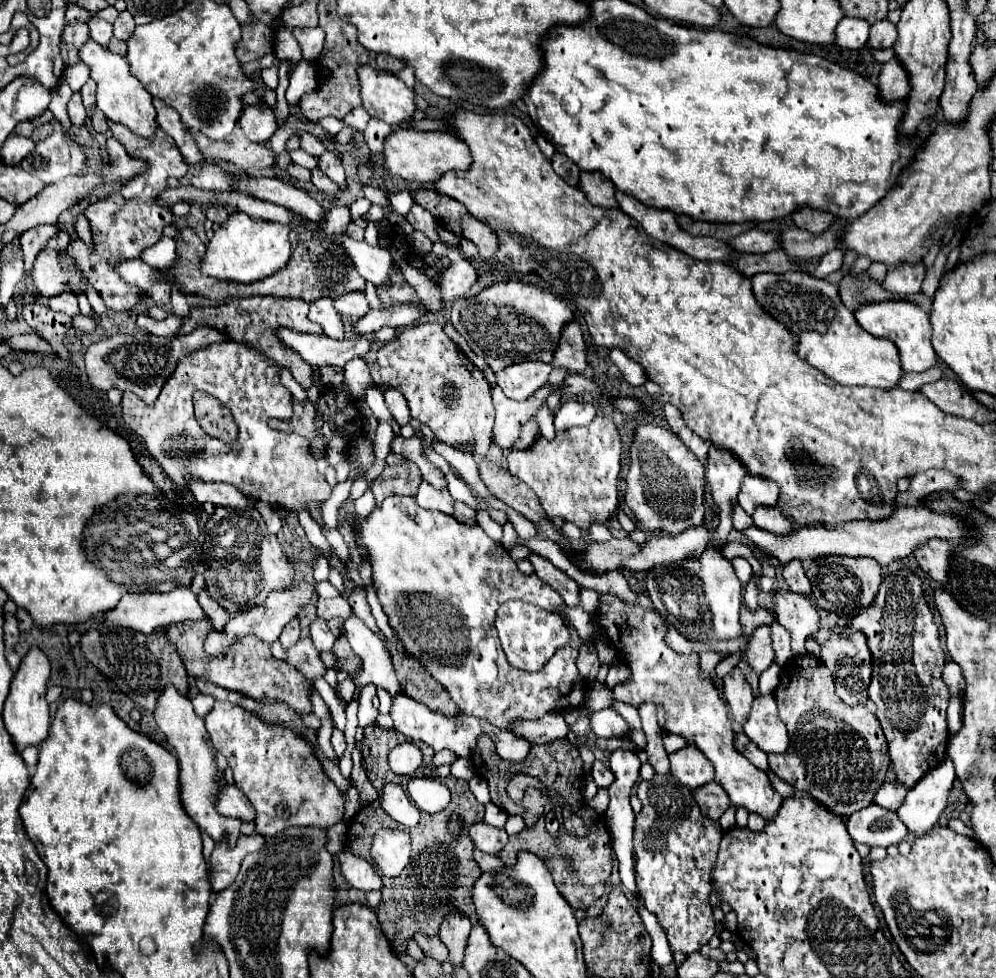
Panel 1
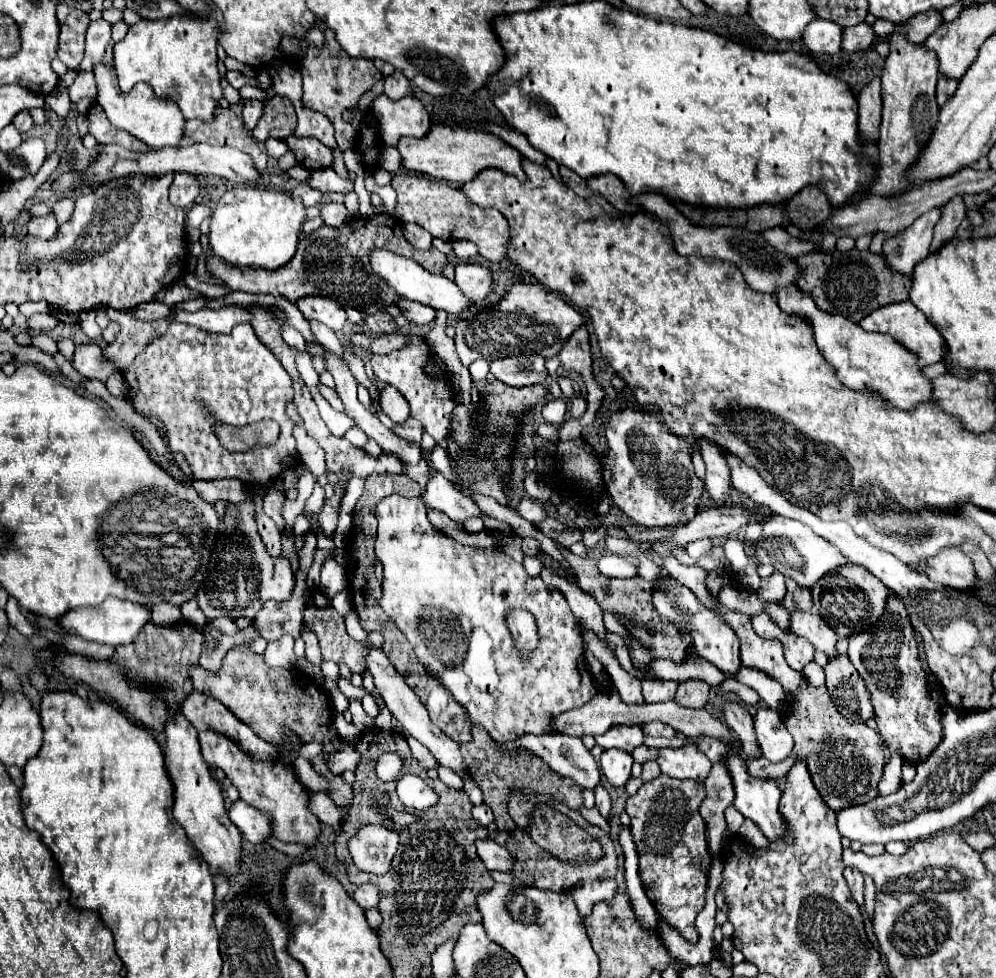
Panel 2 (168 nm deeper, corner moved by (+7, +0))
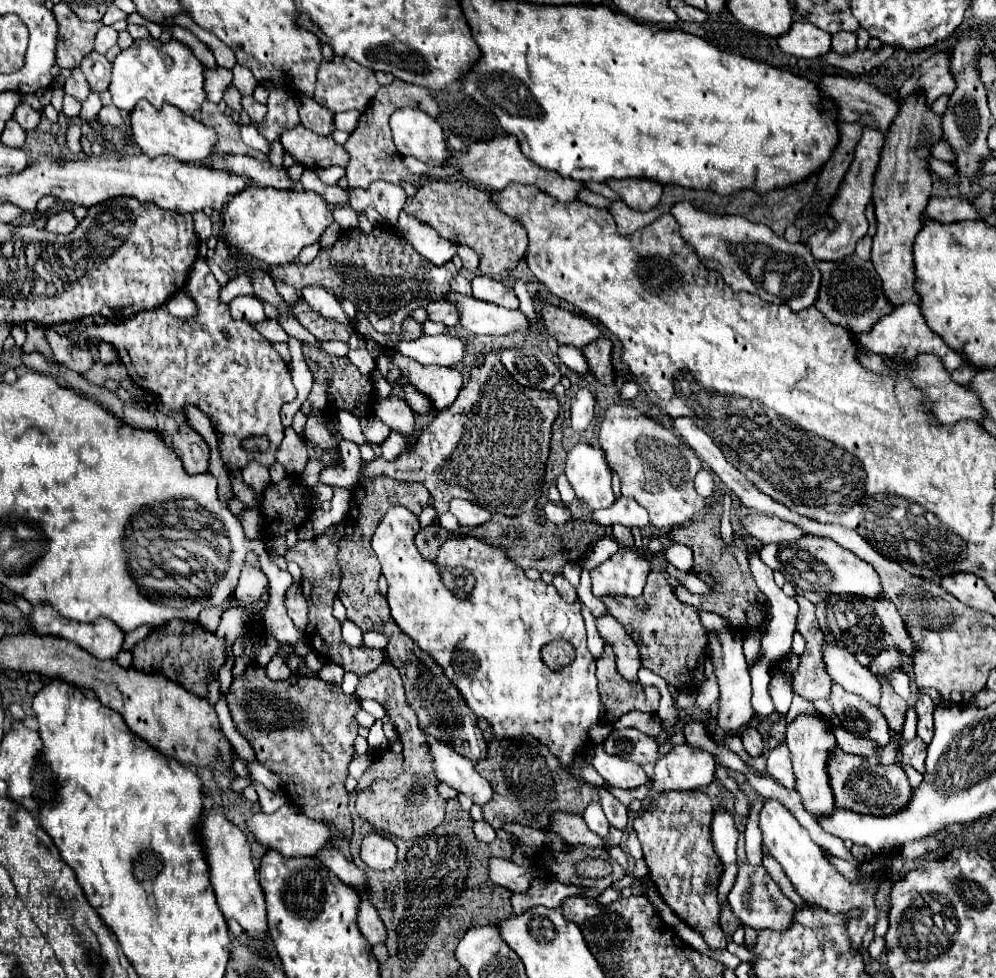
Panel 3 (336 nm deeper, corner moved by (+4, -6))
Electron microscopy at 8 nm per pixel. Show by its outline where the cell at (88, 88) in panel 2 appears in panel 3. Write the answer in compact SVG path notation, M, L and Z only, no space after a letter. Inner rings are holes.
M95 50L91 54L87 54L81 60L81 70L83 70L87 82L91 84L93 92L107 90L107 84L109 84L109 78L111 78L111 64L103 54L99 54Z

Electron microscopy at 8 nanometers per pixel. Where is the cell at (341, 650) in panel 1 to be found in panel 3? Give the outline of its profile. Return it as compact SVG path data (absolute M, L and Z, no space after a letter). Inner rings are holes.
M333 524L325 534L317 536L315 540L299 540L293 548L289 548L285 552L285 560L287 562L297 562L301 572L303 572L303 580L301 580L301 590L305 594L305 598L309 600L309 626L305 636L309 638L311 648L315 648L321 656L327 656L329 660L341 664L345 668L345 672L353 672L357 676L367 674L371 670L375 670L381 660L383 660L383 650L375 650L375 648L367 648L367 646L349 646L345 644L345 640L341 638L341 626L337 624L337 620L333 618L333 600L337 598L337 590L339 590L339 582L341 582L341 568L337 564L337 552L339 552L339 540L345 532L345 524Z

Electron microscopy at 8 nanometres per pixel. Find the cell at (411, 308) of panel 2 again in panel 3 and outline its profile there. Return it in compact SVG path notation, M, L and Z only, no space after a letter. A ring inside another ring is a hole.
M439 300L439 302L433 302L427 306L427 312L429 312L429 320L433 322L441 322L445 326L457 326L459 324L459 312L455 308L455 304L451 302L445 302L445 300Z

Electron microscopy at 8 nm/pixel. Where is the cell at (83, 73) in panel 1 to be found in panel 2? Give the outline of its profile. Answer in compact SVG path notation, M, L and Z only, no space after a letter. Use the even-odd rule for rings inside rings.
M102 18L92 20L86 30L86 58L74 72L78 74L82 70L92 70L94 62L102 62L108 40L110 40L110 24Z

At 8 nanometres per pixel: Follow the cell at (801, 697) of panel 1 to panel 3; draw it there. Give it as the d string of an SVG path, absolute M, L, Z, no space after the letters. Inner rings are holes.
M839 748L831 754L831 788L835 796L837 808L847 808L859 814L871 816L891 816L903 810L913 794L909 778L901 766L867 766L863 758L857 756L843 756Z

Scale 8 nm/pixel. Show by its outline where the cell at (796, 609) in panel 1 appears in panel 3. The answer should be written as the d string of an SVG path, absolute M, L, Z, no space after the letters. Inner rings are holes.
M825 644L825 668L833 682L843 686L843 690L861 696L873 706L879 706L881 698L881 682L879 678L865 666L857 662L857 658L847 650L833 644Z

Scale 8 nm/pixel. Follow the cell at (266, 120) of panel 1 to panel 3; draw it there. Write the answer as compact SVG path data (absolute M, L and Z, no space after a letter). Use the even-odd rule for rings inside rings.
M245 96L241 100L241 104L243 104L243 110L249 114L249 118L251 118L253 124L259 124L265 118L265 114L267 114L267 106L259 104L253 96Z

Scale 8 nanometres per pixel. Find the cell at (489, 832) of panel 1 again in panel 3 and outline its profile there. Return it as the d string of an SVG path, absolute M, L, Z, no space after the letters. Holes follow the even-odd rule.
M493 858L491 860L491 880L499 886L507 886L511 892L527 892L531 888L531 868L517 866L511 860Z

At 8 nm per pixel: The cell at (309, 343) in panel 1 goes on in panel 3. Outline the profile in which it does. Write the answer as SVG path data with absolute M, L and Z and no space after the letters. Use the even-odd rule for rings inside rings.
M441 334L441 336L423 336L413 342L403 342L395 348L403 356L417 360L419 364L439 364L447 368L455 368L465 358L465 346L457 334Z

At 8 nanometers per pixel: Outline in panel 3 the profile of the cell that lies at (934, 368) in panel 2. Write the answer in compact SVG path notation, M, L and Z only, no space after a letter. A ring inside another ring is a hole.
M963 364L963 368L957 368L955 372L951 372L953 380L959 384L969 384L975 374L977 374L977 368L973 364Z

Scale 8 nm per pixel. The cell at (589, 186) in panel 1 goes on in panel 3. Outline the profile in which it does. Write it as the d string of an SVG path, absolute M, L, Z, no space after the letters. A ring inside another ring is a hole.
M625 178L625 180L607 180L605 182L611 190L615 190L629 208L639 210L639 212L647 212L653 206L657 206L661 194L663 194L663 186L655 180L647 180L647 178Z

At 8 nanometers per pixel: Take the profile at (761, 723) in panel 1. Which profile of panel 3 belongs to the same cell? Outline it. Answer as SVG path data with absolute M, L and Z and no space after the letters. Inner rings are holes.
M777 746L769 750L767 774L775 778L785 788L795 788L795 774L791 768L791 752L787 746Z

